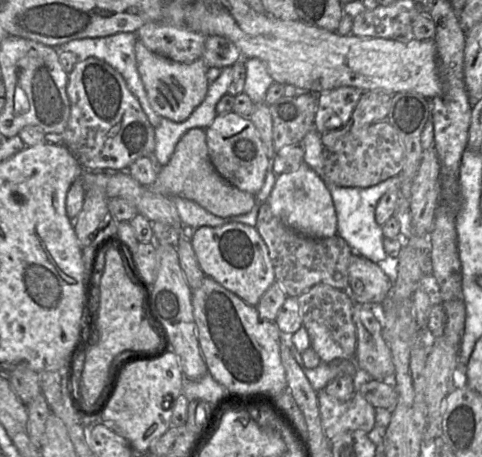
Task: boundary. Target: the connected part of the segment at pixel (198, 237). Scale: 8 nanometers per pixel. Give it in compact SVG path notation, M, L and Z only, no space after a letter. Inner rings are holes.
M238 222L218 227L202 226L193 231L190 239L205 276L252 306L257 306L262 295L276 281L268 247L256 227Z

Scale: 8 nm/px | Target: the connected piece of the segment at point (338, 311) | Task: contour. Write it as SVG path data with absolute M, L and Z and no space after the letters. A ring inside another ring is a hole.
M316 284L297 297L302 327L308 333L310 345L321 361L354 359L357 346L356 327L353 321L354 300L348 291L327 284Z

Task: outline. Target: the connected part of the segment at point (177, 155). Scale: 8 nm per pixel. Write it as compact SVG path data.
M191 128L183 134L171 159L159 170L155 182L143 186L168 197L178 196L192 200L208 212L223 218L246 214L256 204L255 195L233 186L216 171L209 157L206 132L203 128Z

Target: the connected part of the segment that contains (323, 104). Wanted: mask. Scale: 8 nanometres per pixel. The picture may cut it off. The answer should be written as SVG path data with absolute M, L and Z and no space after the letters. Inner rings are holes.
M341 86L318 93L314 119L317 132L322 135L344 126L363 92L359 88Z

